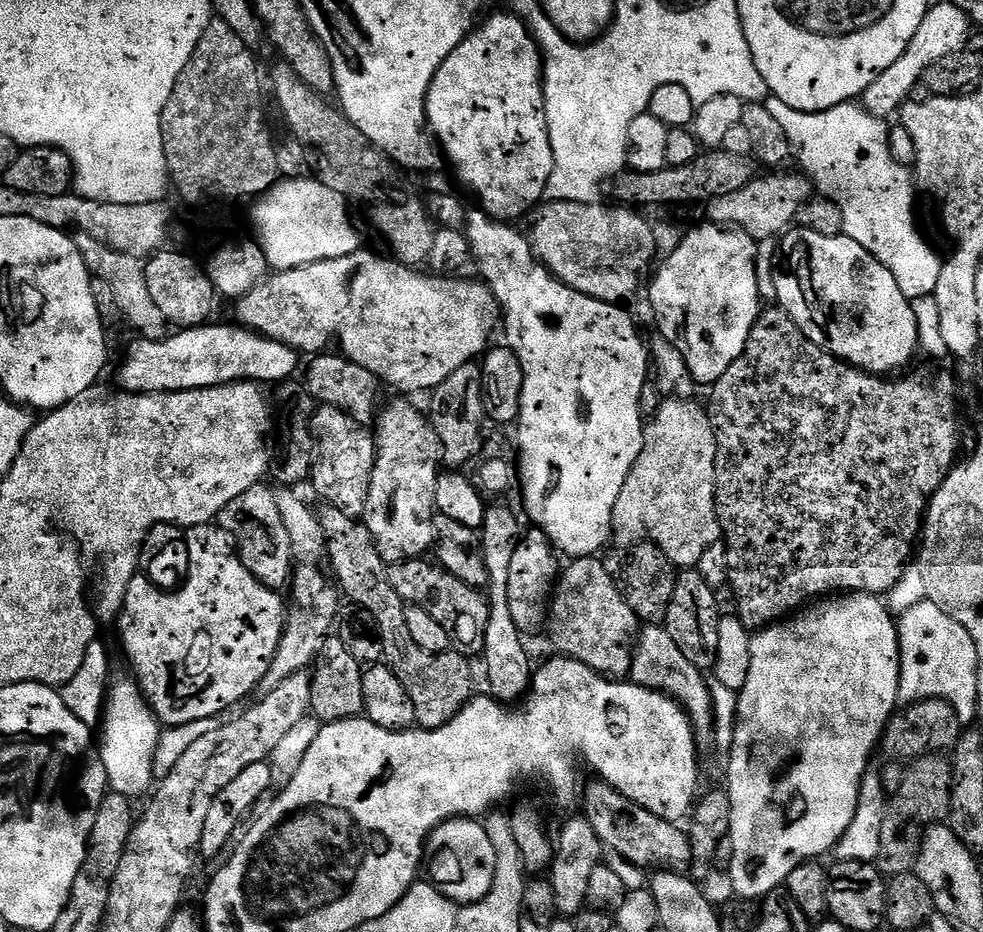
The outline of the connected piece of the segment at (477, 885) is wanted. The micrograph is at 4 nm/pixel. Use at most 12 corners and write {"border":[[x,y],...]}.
{"border":[[476,818],[429,834],[427,879],[457,906],[494,886],[494,846]]}

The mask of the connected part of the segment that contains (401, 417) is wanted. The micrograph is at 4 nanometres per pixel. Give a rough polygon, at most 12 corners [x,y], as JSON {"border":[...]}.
{"border":[[407,399],[379,409],[362,523],[384,563],[436,542],[442,442]]}

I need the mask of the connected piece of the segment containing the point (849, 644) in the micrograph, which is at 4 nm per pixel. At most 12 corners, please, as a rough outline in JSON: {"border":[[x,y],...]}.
{"border":[[866,592],[752,636],[728,760],[733,893],[846,834],[899,700]]}

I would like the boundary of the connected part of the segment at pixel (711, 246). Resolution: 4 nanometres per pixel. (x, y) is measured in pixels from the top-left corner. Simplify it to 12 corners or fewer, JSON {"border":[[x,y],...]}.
{"border":[[692,228],[648,292],[700,386],[762,311],[739,231]]}

